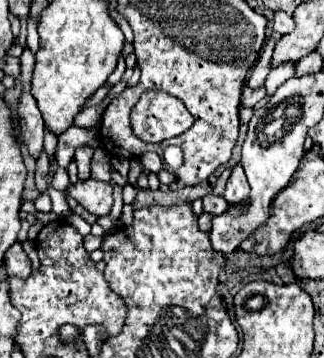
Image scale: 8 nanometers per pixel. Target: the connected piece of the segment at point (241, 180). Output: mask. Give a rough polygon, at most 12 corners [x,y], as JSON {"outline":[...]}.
{"outline":[[232,167],[222,197],[228,205],[242,201],[248,193],[242,167]]}

